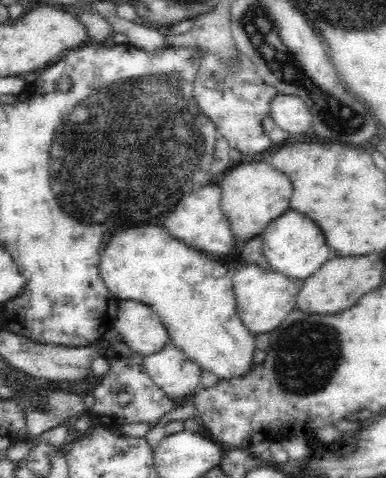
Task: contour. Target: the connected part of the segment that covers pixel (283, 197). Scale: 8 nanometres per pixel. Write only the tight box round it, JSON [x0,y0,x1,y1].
[219,160,293,248]

